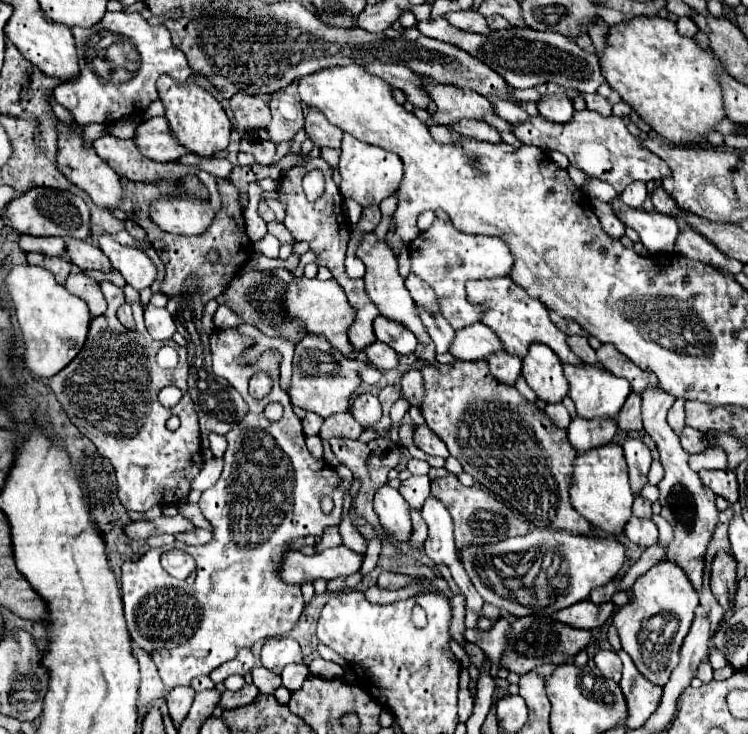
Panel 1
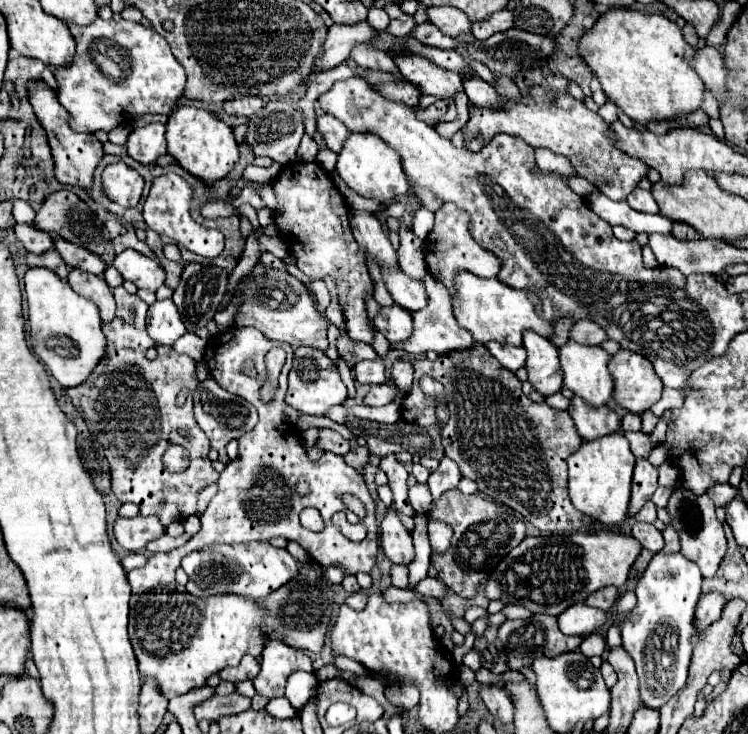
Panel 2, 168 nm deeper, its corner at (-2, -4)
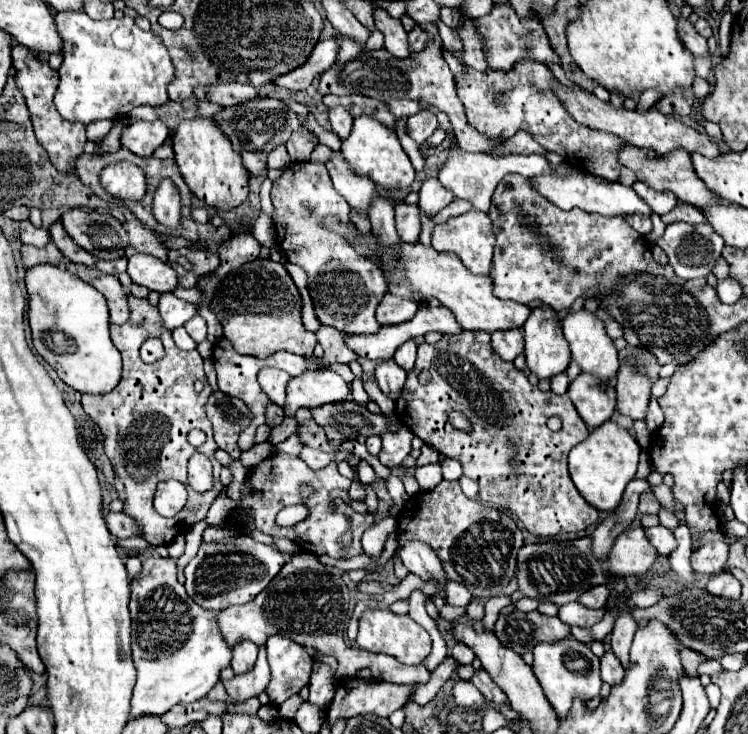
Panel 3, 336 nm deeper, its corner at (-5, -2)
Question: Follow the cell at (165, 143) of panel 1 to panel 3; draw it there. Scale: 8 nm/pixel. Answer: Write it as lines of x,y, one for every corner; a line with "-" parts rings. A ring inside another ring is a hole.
161,120
135,122
123,128
121,146
129,148
137,156
151,156
169,136
167,126

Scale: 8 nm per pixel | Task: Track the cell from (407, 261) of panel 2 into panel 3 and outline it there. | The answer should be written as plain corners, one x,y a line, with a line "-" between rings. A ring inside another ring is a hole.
403,198
395,200
395,224
399,238
403,242
417,242
419,240
419,230
421,230
421,220
419,220
419,210
413,204
407,204

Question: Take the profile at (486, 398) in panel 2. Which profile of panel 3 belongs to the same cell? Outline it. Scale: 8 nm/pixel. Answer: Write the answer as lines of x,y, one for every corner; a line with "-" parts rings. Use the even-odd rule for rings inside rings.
463,330
455,336
443,334
437,344
419,344
415,368
407,374
405,388
395,398
395,418
439,454
459,460
463,466
463,474
479,484
479,498
487,506
513,512
523,522
525,530
533,536
581,532
597,522
599,512
579,494
567,470
569,450
589,434
579,412
575,410
567,394
559,396
551,390
543,392
539,390
539,386
531,386
525,372
517,370
513,362
501,360
493,352
491,336
487,332
-
423,368
429,368
431,372
431,382
425,386
417,382
417,374
-
453,410
463,412
471,420
473,434
461,432
449,424
449,412
-
555,414
563,420
563,428
559,432
551,432
547,428
547,418

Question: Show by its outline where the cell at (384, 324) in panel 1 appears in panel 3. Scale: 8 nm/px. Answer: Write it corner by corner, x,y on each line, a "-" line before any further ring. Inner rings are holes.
387,292
377,308
377,322
383,326
391,326
391,324
401,324
405,320
411,320
417,312
419,304
413,300
403,300
393,296
391,292

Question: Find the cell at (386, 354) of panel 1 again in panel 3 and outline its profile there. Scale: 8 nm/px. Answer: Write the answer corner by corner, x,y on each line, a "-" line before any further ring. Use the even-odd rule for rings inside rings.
321,326
315,334
319,344
323,346
323,358
321,362
317,358
305,358
309,370
321,370
327,368
327,364
335,364
335,362
349,364
351,360
357,360
355,352
351,352
343,342
343,332
337,332
335,328
329,326

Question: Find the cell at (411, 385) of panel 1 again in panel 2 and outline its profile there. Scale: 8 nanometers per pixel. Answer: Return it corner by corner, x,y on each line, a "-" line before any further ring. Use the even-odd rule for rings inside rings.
398,360
392,366
392,380
404,394
412,388
412,372
414,372
412,364
404,362
404,360

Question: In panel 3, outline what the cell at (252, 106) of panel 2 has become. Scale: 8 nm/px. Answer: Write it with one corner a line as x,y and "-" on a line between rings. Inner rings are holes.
213,84
207,88
207,98
219,106
235,106
257,98
257,90
251,84

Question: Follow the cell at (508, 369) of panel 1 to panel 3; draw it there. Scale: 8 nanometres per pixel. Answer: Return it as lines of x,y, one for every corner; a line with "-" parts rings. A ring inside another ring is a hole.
511,328
507,332
493,332
491,334
493,350
507,362
513,362
515,356
523,354
523,334
521,328

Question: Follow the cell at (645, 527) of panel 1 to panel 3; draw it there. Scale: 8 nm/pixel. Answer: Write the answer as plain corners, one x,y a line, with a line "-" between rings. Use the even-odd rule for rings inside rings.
655,526
655,528
647,528
647,538
649,542
657,548
657,552
661,556
669,556
675,550
675,536
671,530
667,530
665,526

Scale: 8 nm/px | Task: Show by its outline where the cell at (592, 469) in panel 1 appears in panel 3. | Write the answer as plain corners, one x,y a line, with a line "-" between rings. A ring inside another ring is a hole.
613,420
603,422
599,428
593,428
589,436
579,442
569,452
569,474
581,492
581,496
603,512
613,512
623,496
625,486
633,480
639,464
639,444
629,434
629,430
621,428

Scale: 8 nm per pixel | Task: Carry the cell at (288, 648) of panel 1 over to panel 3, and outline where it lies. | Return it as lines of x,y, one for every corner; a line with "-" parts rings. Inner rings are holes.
269,636
265,646
271,666
271,682
265,692
279,706
309,684
313,660
303,646
291,642
287,636

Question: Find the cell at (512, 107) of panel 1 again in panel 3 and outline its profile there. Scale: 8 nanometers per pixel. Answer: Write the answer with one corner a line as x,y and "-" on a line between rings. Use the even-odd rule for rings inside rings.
439,21
437,26
439,28
439,32
441,32
443,48
447,48
449,52
453,52
453,54
457,56
457,60
459,60
459,62
463,62
463,60
461,60
461,38
459,38
457,30
449,28
449,26
446,26
442,21

